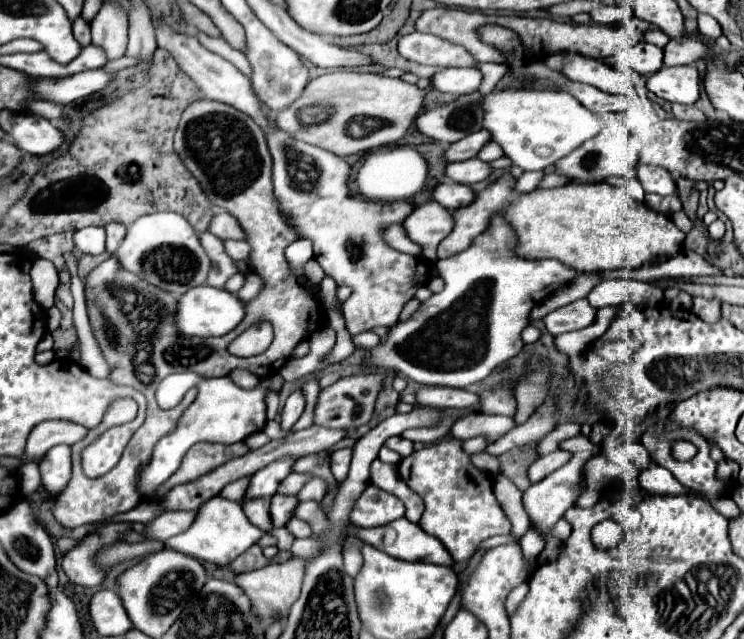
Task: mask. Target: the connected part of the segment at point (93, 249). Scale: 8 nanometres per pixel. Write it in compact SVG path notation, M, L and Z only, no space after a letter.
M101 226L81 228L73 234L73 242L75 242L75 248L81 250L83 254L97 256L105 252L105 230Z

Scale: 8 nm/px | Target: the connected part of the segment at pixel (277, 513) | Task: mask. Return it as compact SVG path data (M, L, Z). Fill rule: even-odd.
M275 494L271 498L271 518L275 528L283 528L287 520L293 516L295 506L299 504L297 496L287 496L287 494Z

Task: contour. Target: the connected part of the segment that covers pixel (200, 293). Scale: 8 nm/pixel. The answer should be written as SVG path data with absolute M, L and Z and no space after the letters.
M197 286L179 298L177 328L185 336L225 336L243 320L243 316L245 304L235 294L211 286Z

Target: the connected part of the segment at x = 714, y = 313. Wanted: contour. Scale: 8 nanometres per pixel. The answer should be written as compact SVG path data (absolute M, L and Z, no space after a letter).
M693 298L693 312L705 322L717 322L721 318L721 304L713 298Z

